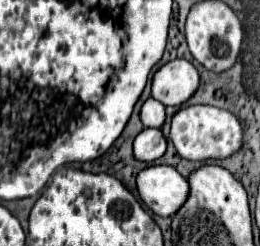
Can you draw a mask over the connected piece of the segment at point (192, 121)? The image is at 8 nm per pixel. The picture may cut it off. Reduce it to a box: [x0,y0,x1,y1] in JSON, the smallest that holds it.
[170,106,244,162]

